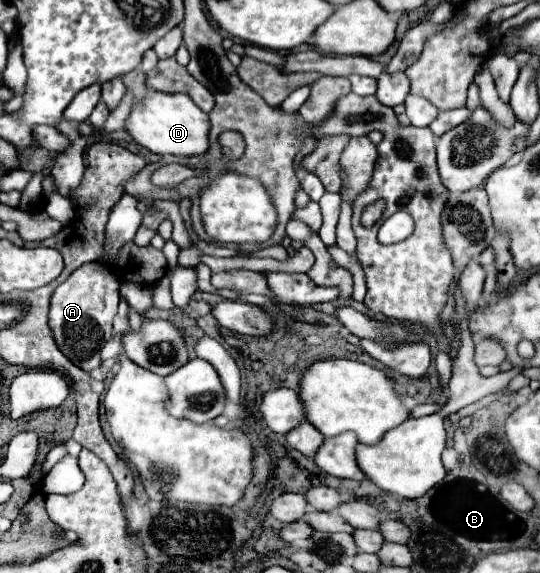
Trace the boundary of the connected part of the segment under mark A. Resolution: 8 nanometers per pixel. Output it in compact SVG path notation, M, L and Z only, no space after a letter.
M100 262L84 263L78 267L52 295L50 299L49 325L60 351L80 369L92 371L100 365L96 353L104 341L112 337L112 321L120 301L120 281L108 265Z

